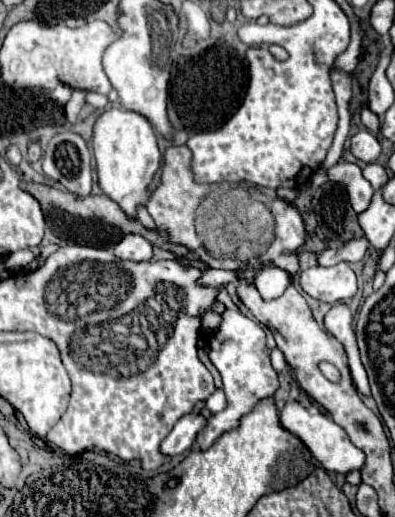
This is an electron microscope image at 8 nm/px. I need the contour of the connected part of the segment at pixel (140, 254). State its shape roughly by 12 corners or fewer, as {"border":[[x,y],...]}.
{"border":[[124,235],[114,255],[148,261],[152,245],[142,235]]}

